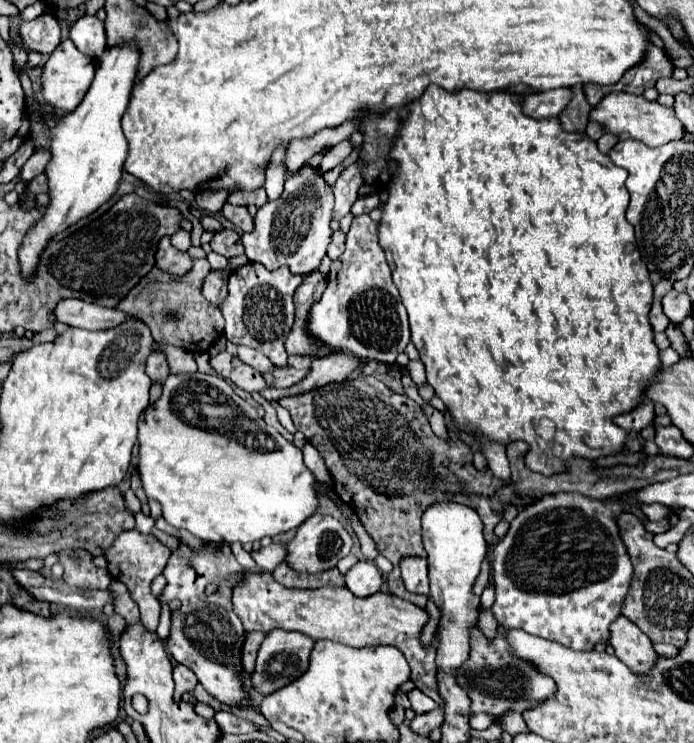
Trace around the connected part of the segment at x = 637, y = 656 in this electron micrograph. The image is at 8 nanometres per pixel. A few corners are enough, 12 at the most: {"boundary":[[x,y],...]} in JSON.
{"boundary":[[624,616],[612,622],[610,646],[634,672],[658,658],[650,638]]}

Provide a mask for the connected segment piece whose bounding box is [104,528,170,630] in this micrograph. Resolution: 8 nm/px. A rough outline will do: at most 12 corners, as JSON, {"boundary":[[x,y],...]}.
{"boundary":[[122,532],[104,554],[108,568],[156,630],[160,604],[150,582],[162,574],[170,550],[154,536]]}

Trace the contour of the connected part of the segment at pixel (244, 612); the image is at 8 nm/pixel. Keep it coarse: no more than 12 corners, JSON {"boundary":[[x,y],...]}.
{"boundary":[[246,572],[246,632],[288,630],[354,648],[396,646],[440,704],[428,612],[390,592],[290,590]]}

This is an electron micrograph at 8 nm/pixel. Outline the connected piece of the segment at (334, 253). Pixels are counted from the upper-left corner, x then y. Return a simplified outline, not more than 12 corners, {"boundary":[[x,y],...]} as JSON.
{"boundary":[[334,230],[328,258],[336,260],[344,250],[344,234]]}

